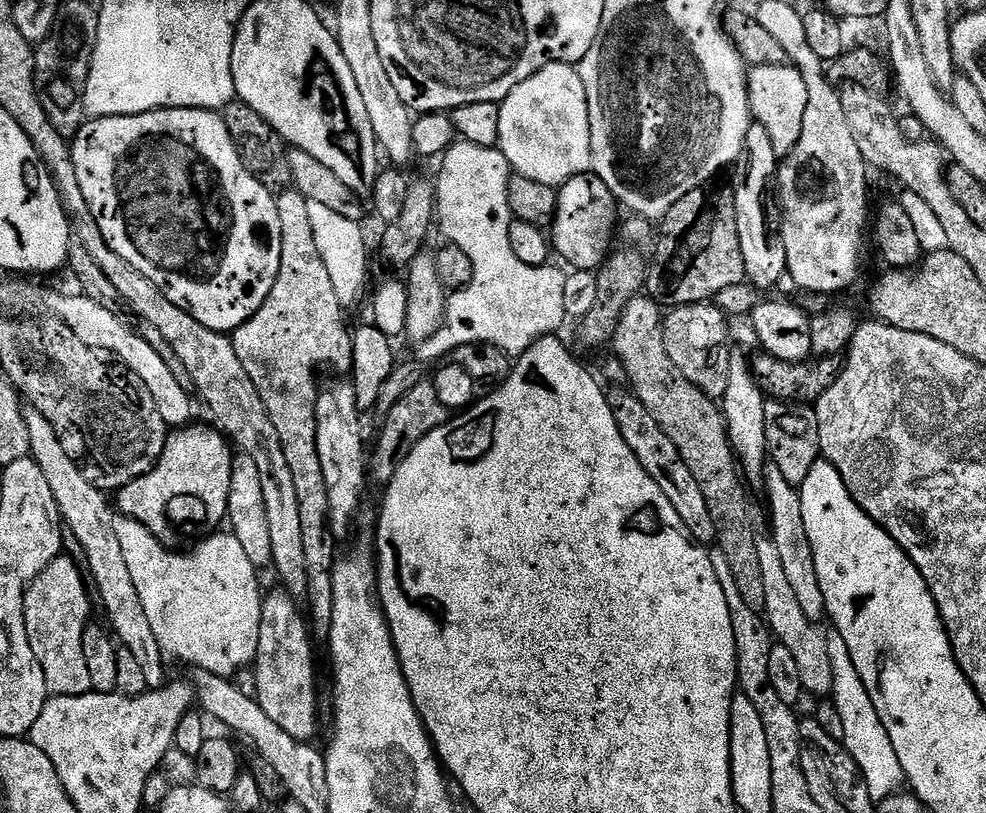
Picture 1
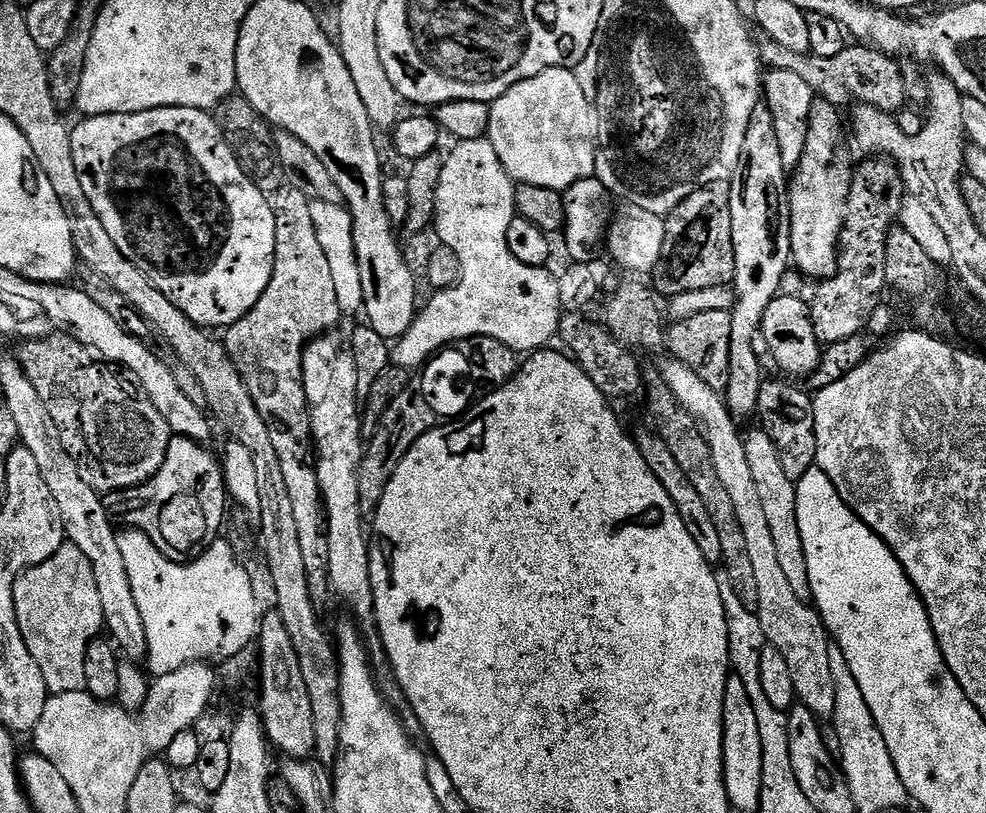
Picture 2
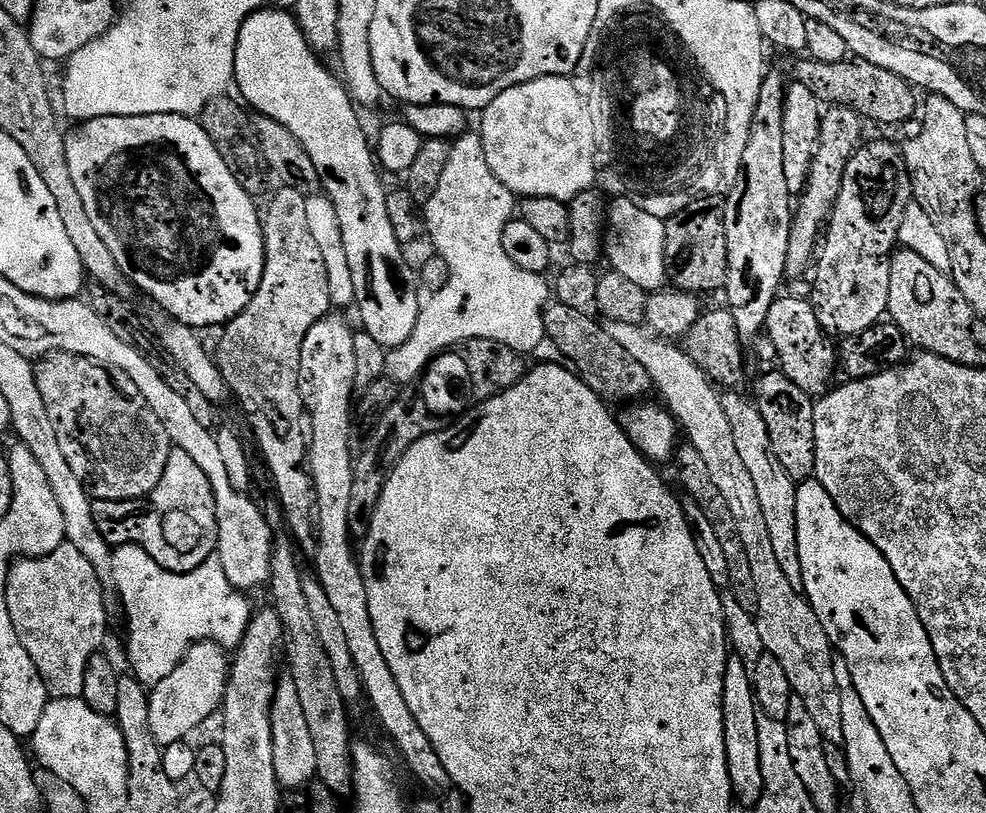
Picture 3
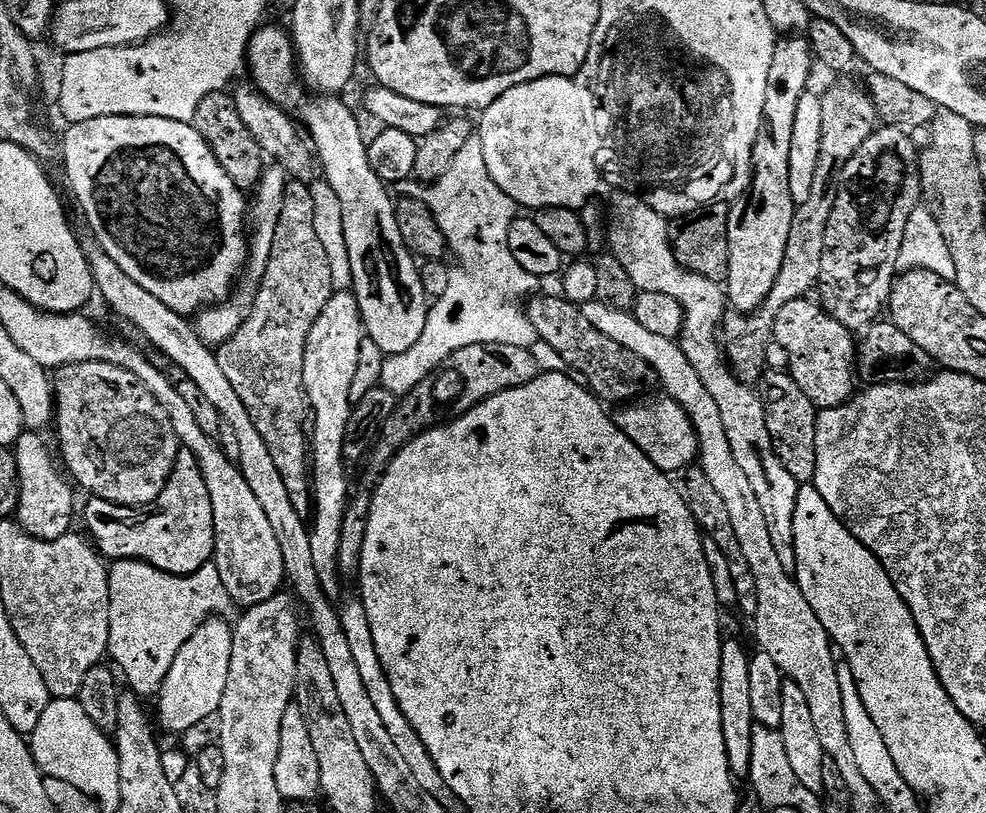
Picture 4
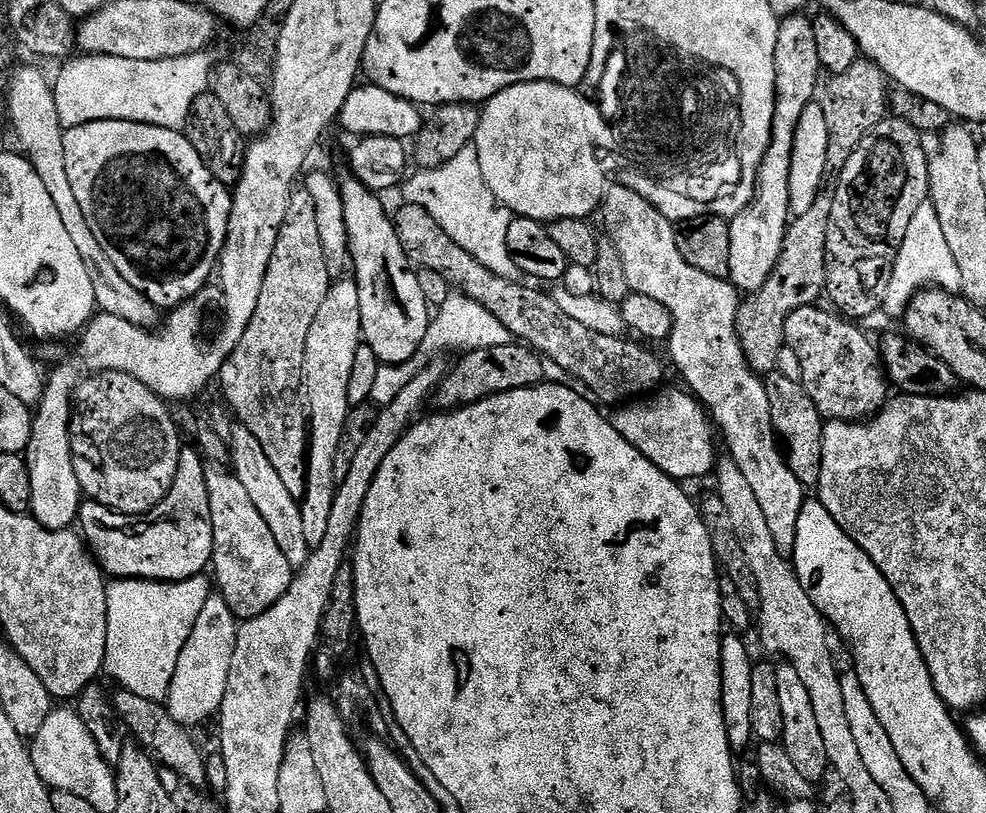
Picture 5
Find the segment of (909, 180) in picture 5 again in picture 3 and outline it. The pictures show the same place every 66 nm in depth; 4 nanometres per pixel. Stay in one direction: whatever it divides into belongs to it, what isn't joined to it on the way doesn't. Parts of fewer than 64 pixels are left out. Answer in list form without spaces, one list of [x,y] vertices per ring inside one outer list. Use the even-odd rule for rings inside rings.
[[[867,141],[853,153],[843,175],[842,190],[829,217],[818,254],[809,304],[824,332],[832,338],[860,336],[887,315],[890,290],[890,262],[898,243],[902,217],[913,203],[912,176],[903,151],[890,142]]]

